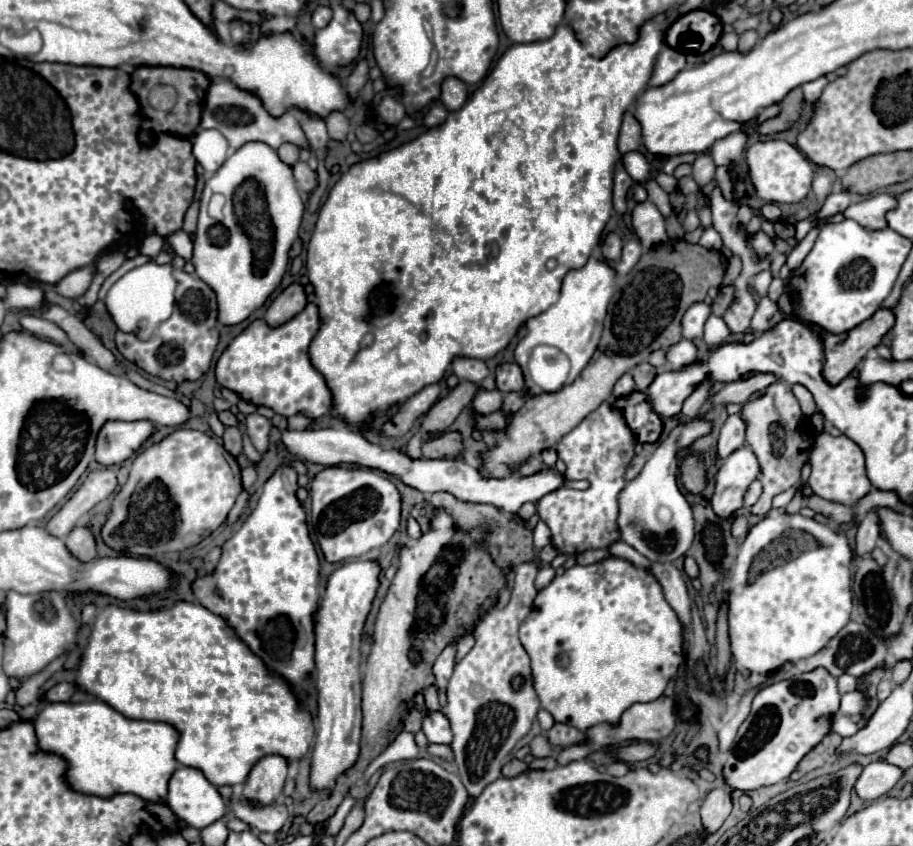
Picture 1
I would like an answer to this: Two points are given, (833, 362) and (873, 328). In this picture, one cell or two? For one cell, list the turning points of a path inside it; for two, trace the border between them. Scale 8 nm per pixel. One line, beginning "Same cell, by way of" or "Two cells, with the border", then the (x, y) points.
Same cell, by way of (852, 342)

